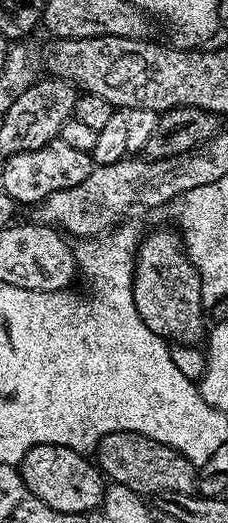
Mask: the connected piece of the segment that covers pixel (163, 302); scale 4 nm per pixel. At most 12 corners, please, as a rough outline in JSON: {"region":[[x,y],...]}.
{"region":[[174,230],[142,236],[133,301],[160,339],[209,331],[201,277]]}

